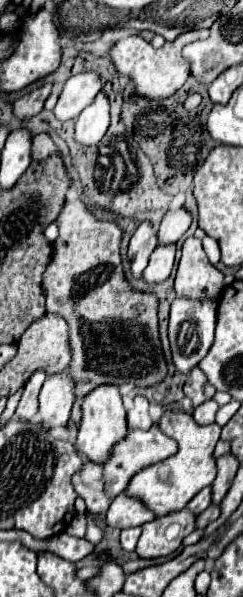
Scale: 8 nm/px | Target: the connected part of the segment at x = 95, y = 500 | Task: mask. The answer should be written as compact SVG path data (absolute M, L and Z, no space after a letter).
M86 463L82 467L82 473L74 475L74 489L86 501L88 513L92 513L96 517L96 525L100 529L104 529L106 527L106 511L110 507L112 497L104 491L102 467Z

